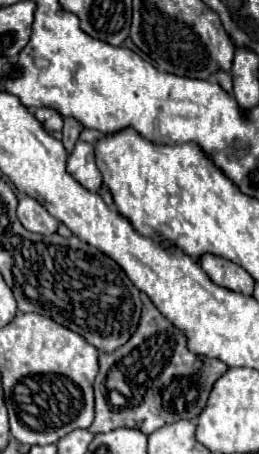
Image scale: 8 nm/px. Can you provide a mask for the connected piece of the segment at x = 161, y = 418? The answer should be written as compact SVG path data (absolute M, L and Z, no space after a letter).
M144 293L142 299L144 311L136 335L132 335L132 339L120 347L120 351L100 355L100 373L94 381L96 417L90 425L92 433L108 433L112 429L126 427L150 435L166 423L196 419L204 409L212 383L228 369L218 359L190 353L184 335L180 335L180 331L176 331L176 327L172 327L160 315L160 311L156 311L156 307L152 307Z

